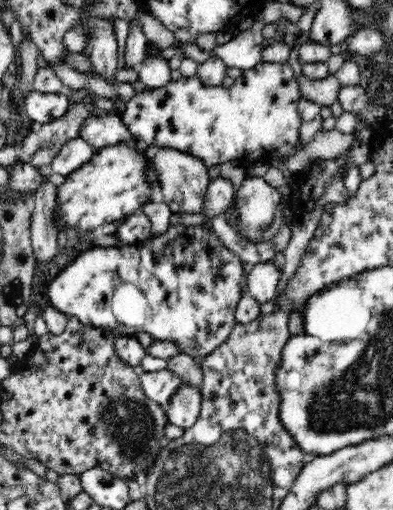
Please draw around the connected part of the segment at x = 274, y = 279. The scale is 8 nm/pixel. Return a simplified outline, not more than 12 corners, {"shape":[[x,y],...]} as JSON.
{"shape":[[273,260],[251,265],[247,292],[275,300],[283,269]]}

